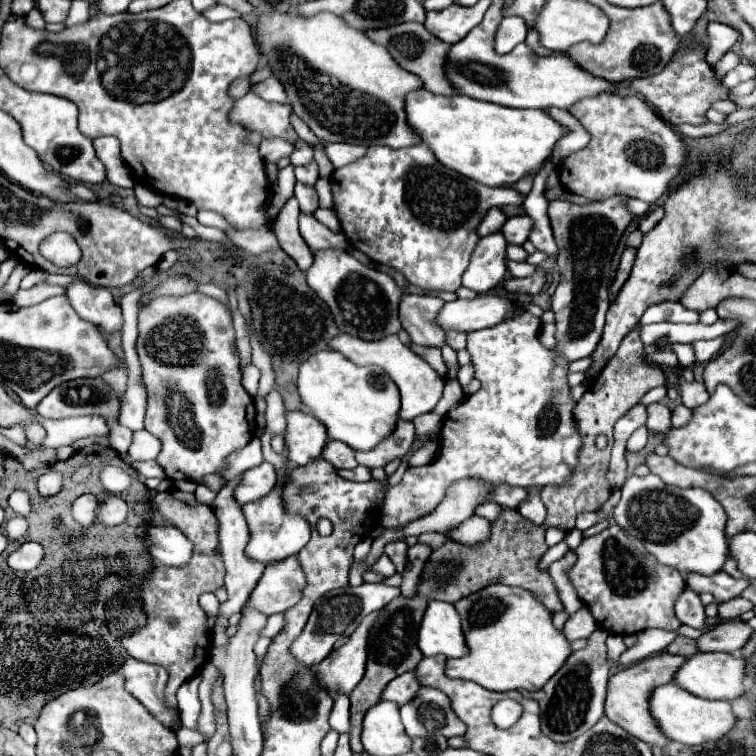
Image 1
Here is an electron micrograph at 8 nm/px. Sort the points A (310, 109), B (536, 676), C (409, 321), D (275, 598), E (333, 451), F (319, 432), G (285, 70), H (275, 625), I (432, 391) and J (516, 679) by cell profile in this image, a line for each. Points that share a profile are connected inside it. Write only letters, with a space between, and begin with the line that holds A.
A G
B J
C
D
E
F
H
I

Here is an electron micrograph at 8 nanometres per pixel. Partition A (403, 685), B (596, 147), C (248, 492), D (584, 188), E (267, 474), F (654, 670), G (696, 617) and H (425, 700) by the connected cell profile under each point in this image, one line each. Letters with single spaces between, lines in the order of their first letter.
A
B D
C E
F
G
H

